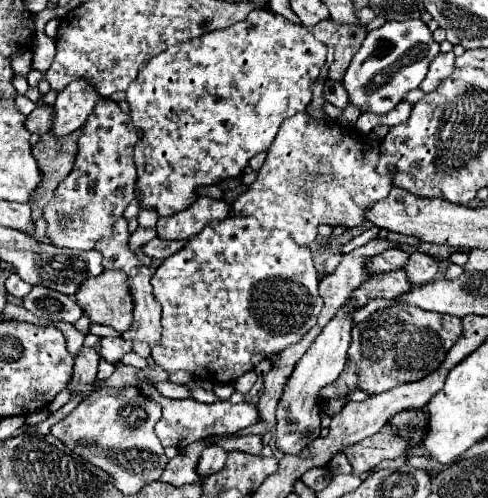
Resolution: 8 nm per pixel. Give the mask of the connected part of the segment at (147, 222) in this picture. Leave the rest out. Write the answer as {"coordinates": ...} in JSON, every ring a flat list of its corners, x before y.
{"coordinates":[[140,210,140,214,138,214,140,228,154,228,156,220,158,220,158,214,154,210]]}

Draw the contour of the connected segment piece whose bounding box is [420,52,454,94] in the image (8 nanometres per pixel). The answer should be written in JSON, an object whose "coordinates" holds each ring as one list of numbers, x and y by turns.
{"coordinates":[[440,52,440,54,430,62,428,74,426,74,424,82,420,84,420,90,426,92,426,94,428,94,428,92,434,92,434,90,438,88,438,84,452,74,452,70,454,70,454,54,452,54,452,52,446,52,446,54]]}

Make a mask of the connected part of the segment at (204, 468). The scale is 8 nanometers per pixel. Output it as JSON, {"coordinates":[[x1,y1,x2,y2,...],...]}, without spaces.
{"coordinates":[[216,444,206,446,206,448,204,448,204,454,200,456,200,462,198,462,198,466,196,466,196,472,198,472,202,478,220,472,220,470,224,468,224,464,226,464,226,456,228,456,228,454,226,454,224,450,220,450,220,446,216,446]]}

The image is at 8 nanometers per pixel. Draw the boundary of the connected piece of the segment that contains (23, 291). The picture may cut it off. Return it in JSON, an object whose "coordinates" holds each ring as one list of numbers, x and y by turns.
{"coordinates":[[12,274,8,280,6,280,6,290,8,290,8,294,10,296,14,296,14,298,24,298,28,292,30,292,30,284,28,282,24,282,18,274]]}

